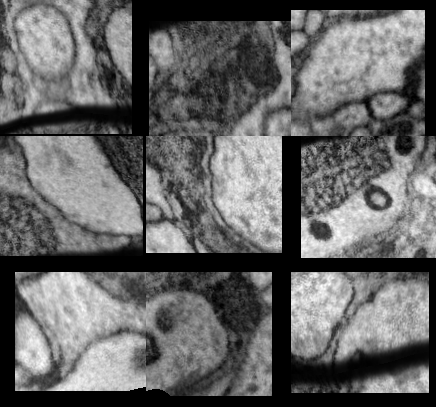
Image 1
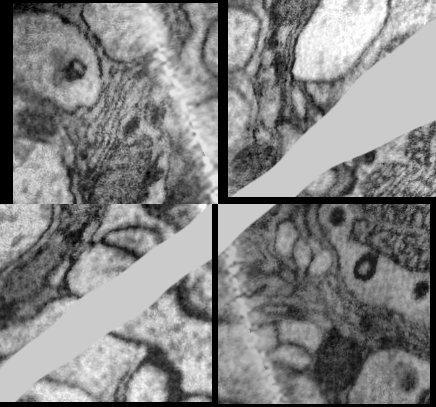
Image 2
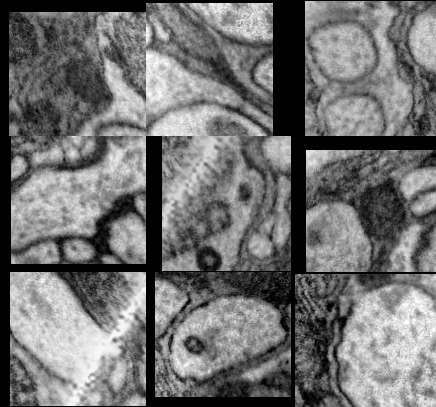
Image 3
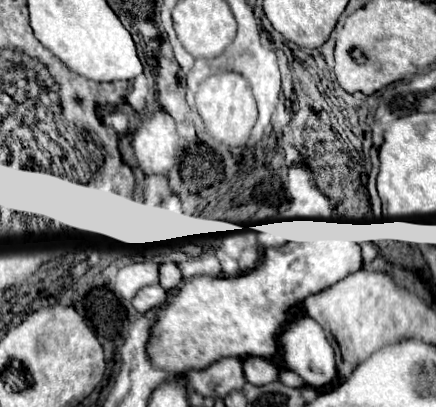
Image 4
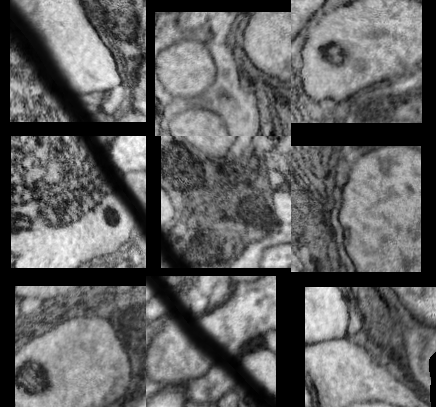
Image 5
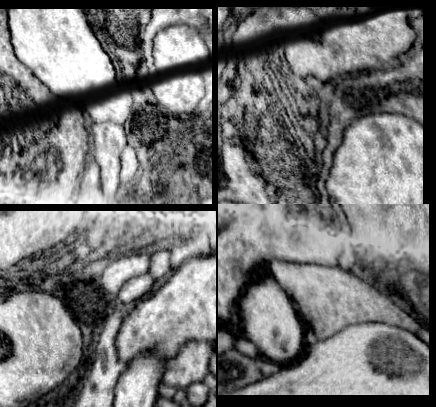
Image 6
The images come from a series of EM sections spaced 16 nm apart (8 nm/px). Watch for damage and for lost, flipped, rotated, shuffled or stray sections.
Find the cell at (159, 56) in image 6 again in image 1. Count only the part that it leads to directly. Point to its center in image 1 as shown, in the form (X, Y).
(44, 33)

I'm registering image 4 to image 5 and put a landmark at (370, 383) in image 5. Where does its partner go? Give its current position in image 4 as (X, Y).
(399, 313)

